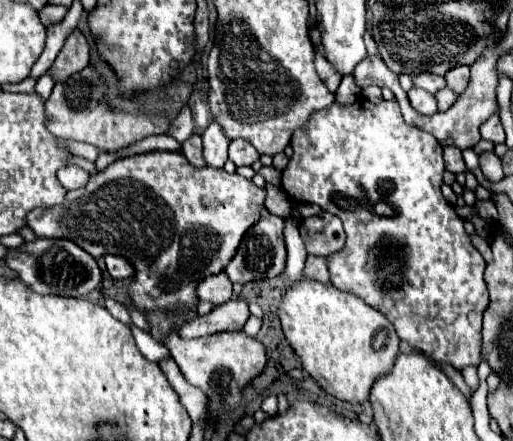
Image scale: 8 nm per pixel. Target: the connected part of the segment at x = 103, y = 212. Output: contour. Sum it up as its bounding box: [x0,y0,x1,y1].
[26,152,266,342]

